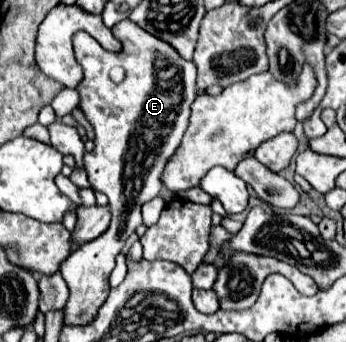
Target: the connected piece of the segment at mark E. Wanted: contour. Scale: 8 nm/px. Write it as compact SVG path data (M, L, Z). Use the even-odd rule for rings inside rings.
M131 19L119 21L111 31L121 41L119 53L105 51L85 31L73 35L75 59L85 73L77 87L79 109L95 129L95 147L91 153L85 153L83 163L93 191L101 191L109 197L111 223L107 233L77 247L61 265L61 275L71 289L65 305L67 325L89 323L107 299L109 273L115 267L115 257L121 253L129 235L143 223L143 203L161 193L161 171L181 143L189 123L189 107L197 93L195 63L183 59L177 49L147 33ZM117 65L125 69L125 79L119 83L109 75ZM169 67L173 67L173 79L163 81L159 73Z

